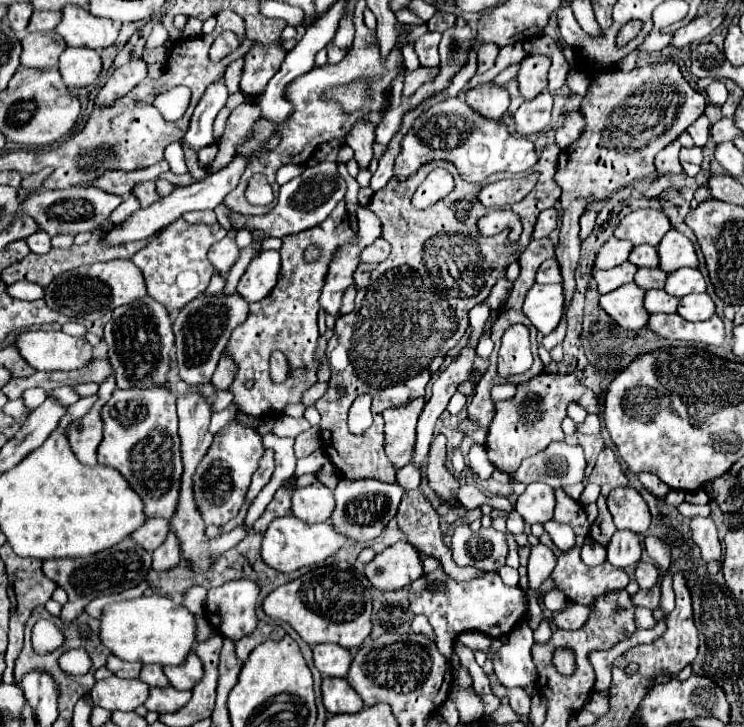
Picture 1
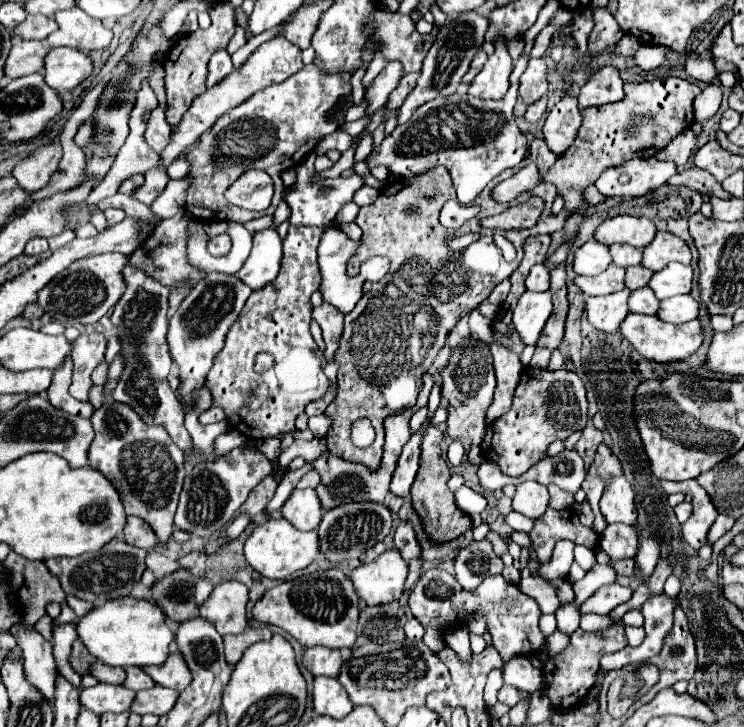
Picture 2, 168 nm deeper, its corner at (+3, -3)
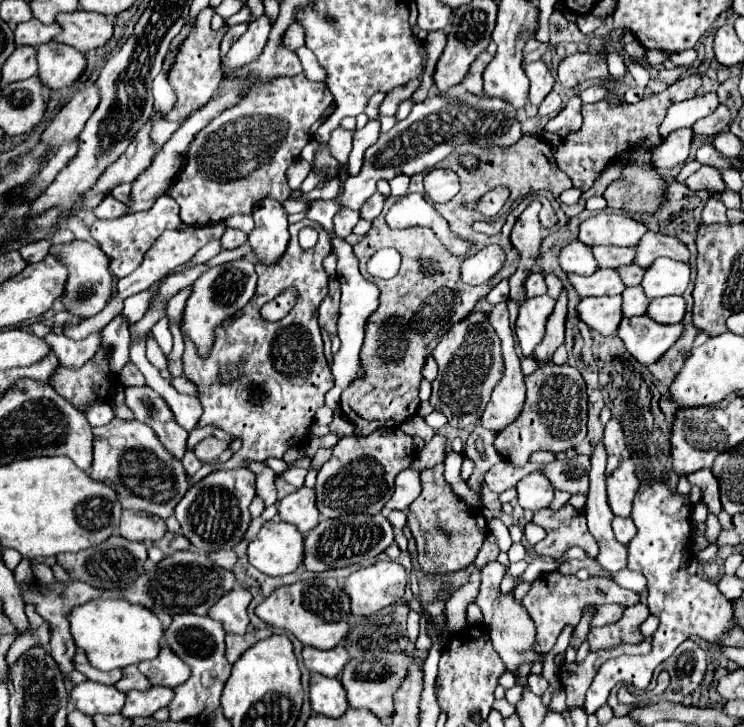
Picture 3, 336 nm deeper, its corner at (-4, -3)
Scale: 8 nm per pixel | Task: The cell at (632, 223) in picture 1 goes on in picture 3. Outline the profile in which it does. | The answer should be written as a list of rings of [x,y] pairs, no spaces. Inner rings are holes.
[[[596,214],[580,224],[580,240],[588,246],[612,244],[634,246],[648,232],[648,228],[624,214]]]

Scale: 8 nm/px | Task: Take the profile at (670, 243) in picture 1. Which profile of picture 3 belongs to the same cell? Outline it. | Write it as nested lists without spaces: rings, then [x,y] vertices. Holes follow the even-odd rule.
[[[646,232],[646,236],[642,236],[642,240],[636,246],[634,262],[642,268],[648,268],[660,256],[688,262],[690,250],[686,248],[686,244],[682,244],[682,240],[676,240],[674,236],[666,236],[662,232]]]

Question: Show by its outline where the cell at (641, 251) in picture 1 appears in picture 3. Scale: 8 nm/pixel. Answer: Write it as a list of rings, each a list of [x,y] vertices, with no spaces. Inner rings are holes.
[[[598,246],[592,248],[600,268],[620,268],[624,264],[632,264],[636,250],[634,248],[614,248],[614,246]]]

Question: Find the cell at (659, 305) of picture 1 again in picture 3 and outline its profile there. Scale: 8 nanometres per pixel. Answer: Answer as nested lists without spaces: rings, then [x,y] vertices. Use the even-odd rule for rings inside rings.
[[[634,286],[634,288],[626,288],[626,290],[624,290],[622,312],[624,312],[624,316],[626,316],[626,318],[646,314],[648,306],[650,306],[650,300],[646,298],[646,294],[644,294],[644,288],[642,288],[642,286]]]

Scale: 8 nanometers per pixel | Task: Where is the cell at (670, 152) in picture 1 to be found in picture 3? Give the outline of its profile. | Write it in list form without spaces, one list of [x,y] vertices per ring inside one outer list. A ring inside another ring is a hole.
[[[708,166],[700,168],[698,172],[694,172],[686,180],[686,186],[690,190],[708,190],[708,192],[716,192],[716,194],[724,192],[724,188],[726,188],[720,172],[716,168],[708,168]]]

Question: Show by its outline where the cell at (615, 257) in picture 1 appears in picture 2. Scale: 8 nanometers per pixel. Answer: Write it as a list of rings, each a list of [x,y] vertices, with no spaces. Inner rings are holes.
[[[589,240],[575,250],[575,260],[573,260],[575,274],[595,276],[597,272],[603,272],[609,264],[611,264],[609,248],[595,240]]]

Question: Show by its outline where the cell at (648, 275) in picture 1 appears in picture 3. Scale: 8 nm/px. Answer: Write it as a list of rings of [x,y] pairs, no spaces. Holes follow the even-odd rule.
[[[628,264],[626,268],[618,268],[618,272],[626,286],[638,286],[642,282],[642,276],[646,274],[646,268],[642,268],[638,264]]]

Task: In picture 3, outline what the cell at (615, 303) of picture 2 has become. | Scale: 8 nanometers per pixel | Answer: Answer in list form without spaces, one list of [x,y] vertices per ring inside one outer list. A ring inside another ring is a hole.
[[[622,296],[610,298],[584,298],[578,304],[578,314],[584,324],[592,330],[598,330],[604,336],[616,332],[618,322],[622,320]]]

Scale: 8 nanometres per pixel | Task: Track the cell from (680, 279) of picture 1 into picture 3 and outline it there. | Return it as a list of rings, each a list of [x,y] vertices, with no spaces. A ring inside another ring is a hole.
[[[658,258],[642,280],[642,288],[648,298],[662,298],[672,294],[684,294],[690,282],[690,266],[670,260]]]

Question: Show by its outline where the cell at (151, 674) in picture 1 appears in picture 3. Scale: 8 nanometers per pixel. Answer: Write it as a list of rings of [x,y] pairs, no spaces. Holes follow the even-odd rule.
[[[126,666],[122,672],[124,672],[124,676],[116,684],[116,688],[120,688],[124,694],[128,694],[132,690],[150,690],[152,688],[150,680],[146,680],[146,676],[142,676],[138,666]]]

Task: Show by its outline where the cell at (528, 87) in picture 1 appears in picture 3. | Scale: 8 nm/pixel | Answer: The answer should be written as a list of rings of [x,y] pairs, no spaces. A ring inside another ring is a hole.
[[[542,60],[526,64],[524,70],[526,70],[526,76],[530,78],[530,102],[538,106],[548,96],[548,92],[552,90],[554,78]]]

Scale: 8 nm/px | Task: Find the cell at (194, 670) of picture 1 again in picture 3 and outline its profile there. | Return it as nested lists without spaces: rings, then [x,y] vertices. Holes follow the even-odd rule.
[[[162,644],[162,652],[154,660],[138,664],[138,668],[152,684],[170,688],[184,684],[192,672],[190,666],[186,666],[168,644]]]

